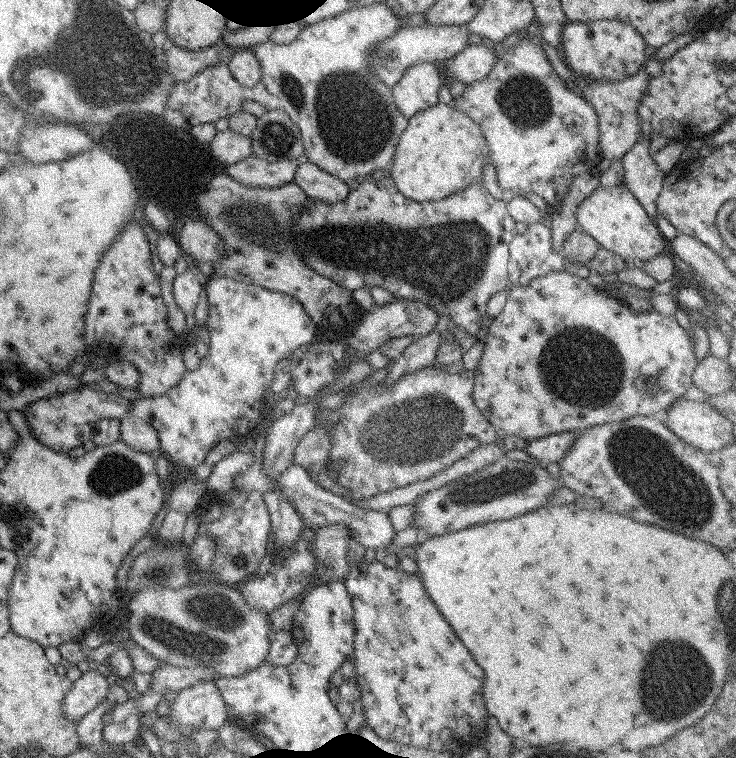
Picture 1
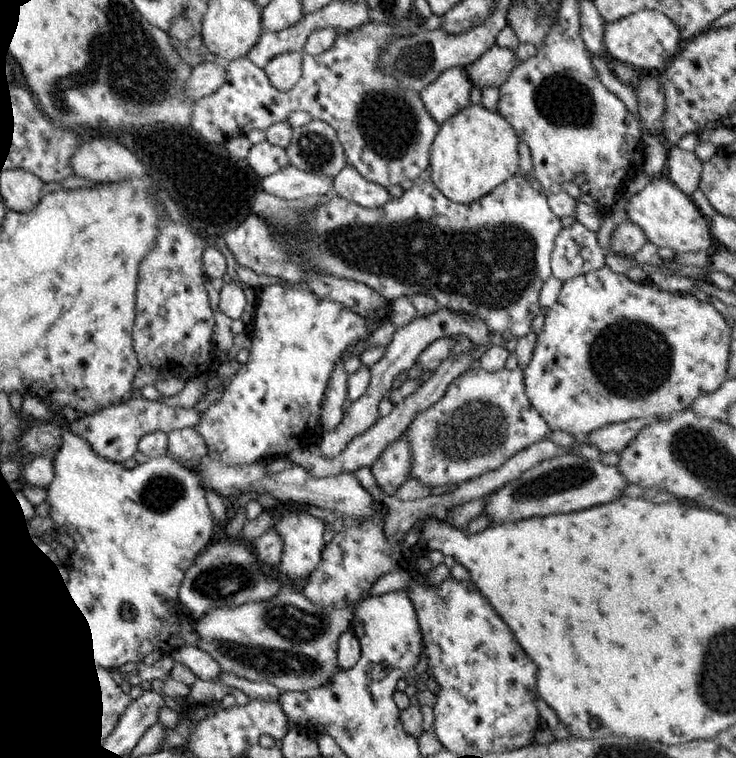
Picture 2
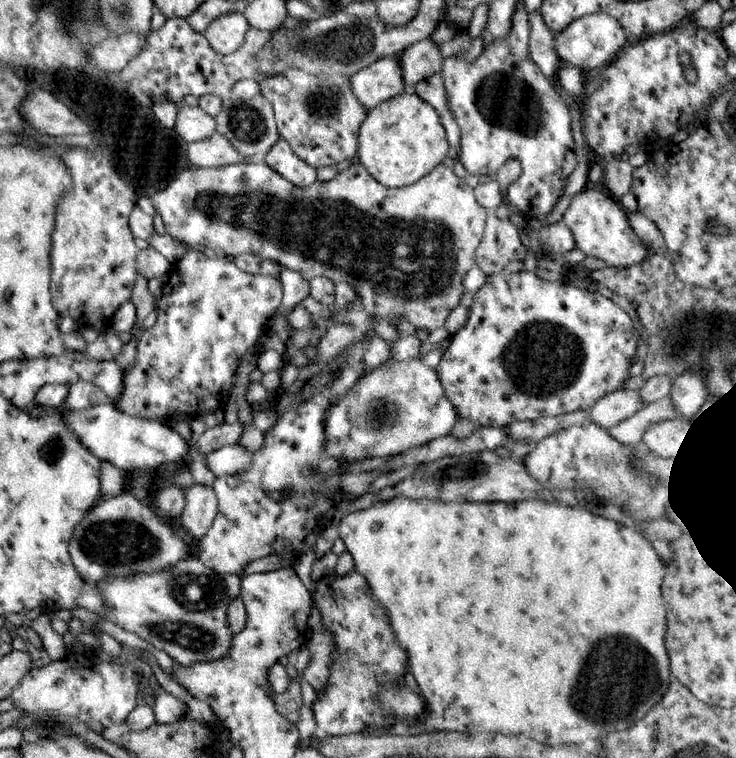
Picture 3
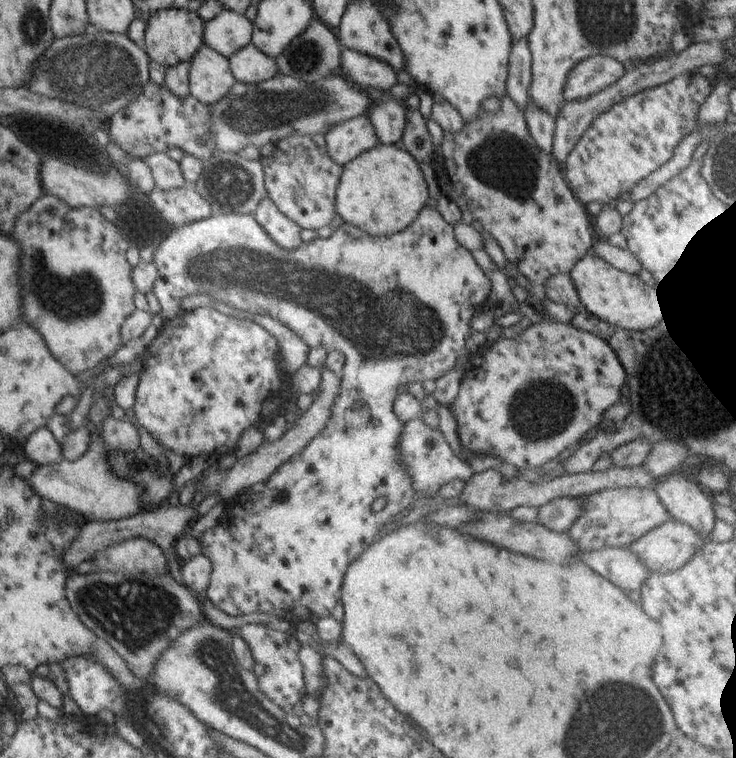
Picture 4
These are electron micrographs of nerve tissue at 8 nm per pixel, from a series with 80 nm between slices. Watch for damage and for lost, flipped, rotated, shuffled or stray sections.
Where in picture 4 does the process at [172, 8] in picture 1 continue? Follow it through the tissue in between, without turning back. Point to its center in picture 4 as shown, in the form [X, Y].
[172, 36]

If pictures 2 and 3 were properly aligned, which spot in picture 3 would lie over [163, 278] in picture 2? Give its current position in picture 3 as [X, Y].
[85, 233]

